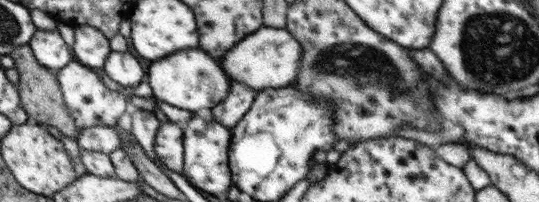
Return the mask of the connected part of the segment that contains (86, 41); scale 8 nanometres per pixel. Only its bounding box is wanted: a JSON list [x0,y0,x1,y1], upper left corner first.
[73,25,111,71]

